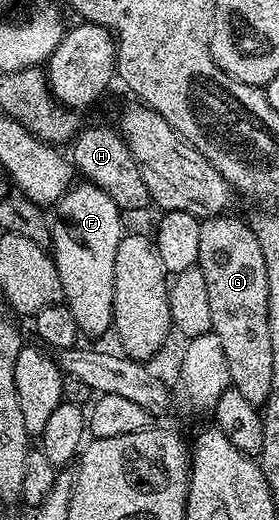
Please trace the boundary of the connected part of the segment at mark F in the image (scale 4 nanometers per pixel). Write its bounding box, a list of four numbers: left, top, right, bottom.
[52,181,123,338]

